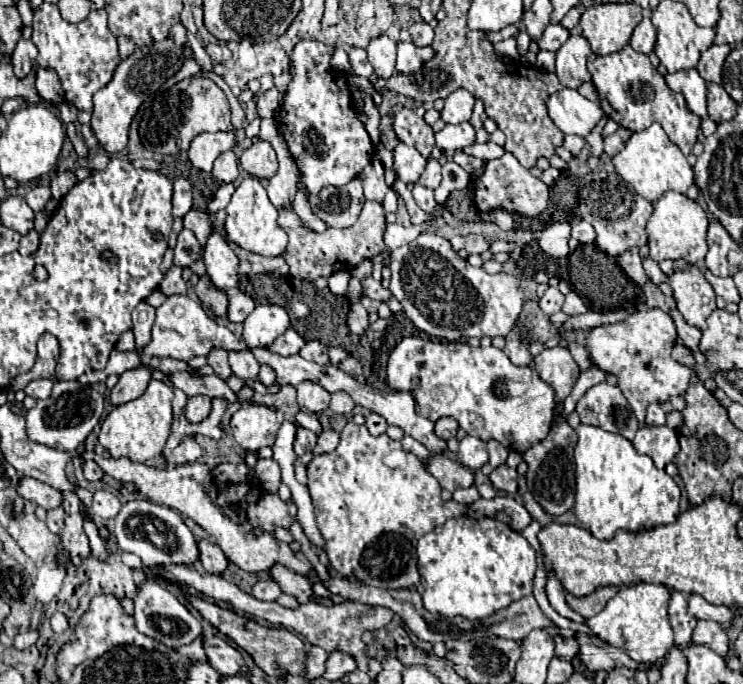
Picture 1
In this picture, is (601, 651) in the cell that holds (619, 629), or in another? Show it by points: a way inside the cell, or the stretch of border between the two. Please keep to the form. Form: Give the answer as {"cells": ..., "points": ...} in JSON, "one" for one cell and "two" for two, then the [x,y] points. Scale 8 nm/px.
{"cells":"two","points":[[594,635],[604,639],[611,646],[625,650],[631,660],[639,664],[650,664],[653,666]]}

